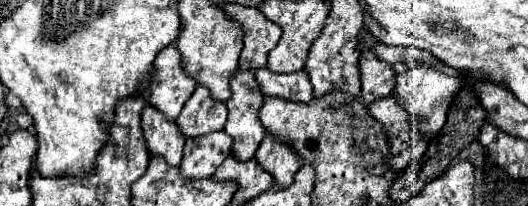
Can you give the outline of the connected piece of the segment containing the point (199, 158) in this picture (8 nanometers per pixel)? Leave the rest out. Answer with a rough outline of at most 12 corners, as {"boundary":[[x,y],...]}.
{"boundary":[[223,129],[185,143],[181,173],[211,177],[231,153]]}

